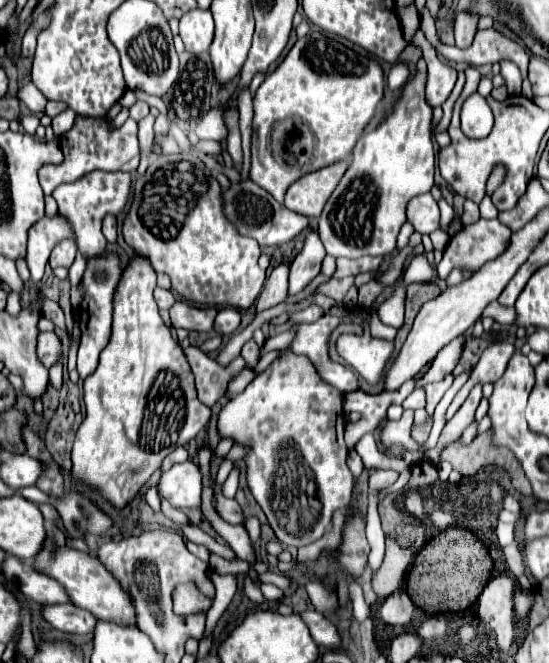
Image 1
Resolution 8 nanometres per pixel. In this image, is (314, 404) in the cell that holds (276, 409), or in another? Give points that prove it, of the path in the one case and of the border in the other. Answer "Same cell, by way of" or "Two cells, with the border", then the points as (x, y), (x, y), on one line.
Same cell, by way of (302, 398)

